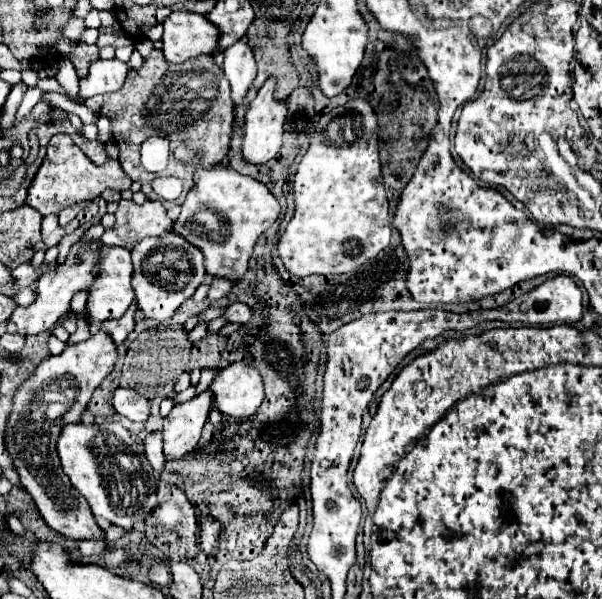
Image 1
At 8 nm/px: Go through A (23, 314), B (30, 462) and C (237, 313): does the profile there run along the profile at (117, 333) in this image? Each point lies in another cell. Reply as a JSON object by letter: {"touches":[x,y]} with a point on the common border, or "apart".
{"A":"apart","B":{"touches":[109,335]},"C":"apart"}

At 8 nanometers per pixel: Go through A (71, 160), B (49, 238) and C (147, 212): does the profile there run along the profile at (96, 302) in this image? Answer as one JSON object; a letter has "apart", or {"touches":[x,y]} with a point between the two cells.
{"A":"apart","B":"apart","C":{"touches":[116,246]}}

